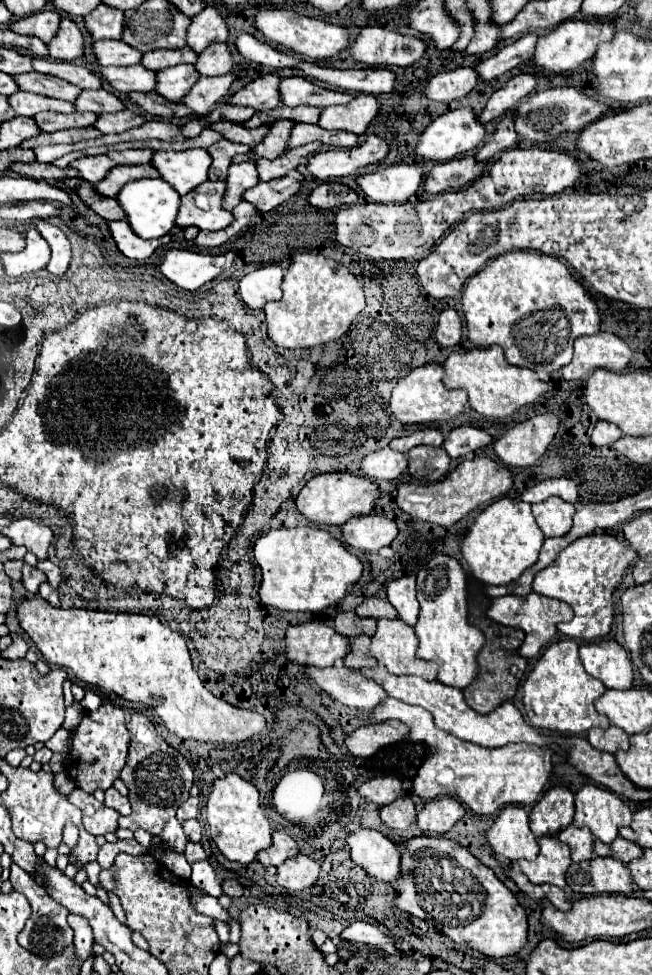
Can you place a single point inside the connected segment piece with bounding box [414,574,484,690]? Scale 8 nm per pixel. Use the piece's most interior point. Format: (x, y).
(444, 636)

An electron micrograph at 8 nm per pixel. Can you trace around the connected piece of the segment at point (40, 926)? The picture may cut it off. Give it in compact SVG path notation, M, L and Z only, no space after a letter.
M10 866L10 882L14 886L14 890L22 892L30 906L32 906L32 916L26 922L24 930L18 934L18 944L34 954L38 954L40 958L52 958L54 954L60 954L60 950L68 944L72 944L72 928L66 922L66 916L70 914L68 910L64 910L64 906L56 904L56 900L52 900L52 896L48 894L48 890L44 890L42 886L36 884L36 880L32 876L28 876L24 870L20 870L20 866Z

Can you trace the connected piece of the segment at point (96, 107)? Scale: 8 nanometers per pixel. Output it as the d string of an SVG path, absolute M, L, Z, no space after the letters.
M100 88L100 90L82 90L80 98L76 98L74 106L76 106L78 112L94 112L94 114L124 110L124 104L120 102L120 98L106 92L104 88Z

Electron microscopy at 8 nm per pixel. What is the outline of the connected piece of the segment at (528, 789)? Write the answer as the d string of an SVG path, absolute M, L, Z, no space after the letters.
M386 698L384 704L378 706L370 714L370 722L384 722L384 720L390 720L390 718L400 720L410 728L410 736L408 736L410 742L422 742L428 748L428 758L424 760L424 764L418 770L418 776L414 780L414 794L422 800L434 800L434 798L440 798L440 796L450 796L450 798L456 798L458 802L470 806L476 814L488 816L488 814L494 814L508 804L518 804L518 806L534 804L538 800L550 772L552 772L552 754L554 752L550 748L544 750L544 748L538 748L538 746L532 746L532 744L506 744L502 748L482 748L478 744L460 740L460 738L452 736L450 732L440 730L434 724L434 718L432 718L430 712L422 710L420 706L408 706L400 700L396 700L396 698Z

